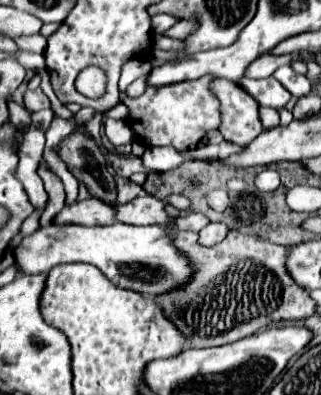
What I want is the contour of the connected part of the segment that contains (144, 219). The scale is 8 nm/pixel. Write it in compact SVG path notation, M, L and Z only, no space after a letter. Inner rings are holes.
M154 196L136 198L128 204L120 205L120 222L126 224L170 224L168 214L162 210L162 200Z

